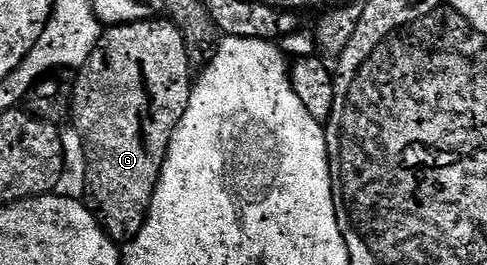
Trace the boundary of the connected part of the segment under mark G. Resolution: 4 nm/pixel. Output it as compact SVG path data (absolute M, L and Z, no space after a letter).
M144 20L142 22L131 22L128 26L108 26L102 31L99 42L96 46L90 47L89 53L84 57L83 65L78 67L74 75L75 87L72 85L69 90L69 122L81 136L81 144L85 160L87 161L87 171L85 172L85 184L87 192L85 195L86 205L92 214L99 219L99 225L107 233L107 237L116 244L126 244L135 237L143 226L143 219L147 217L147 210L153 200L155 186L159 182L159 173L163 167L163 161L167 155L167 149L171 143L171 137L175 131L177 119L183 115L185 108L189 104L189 96L193 85L193 67L189 64L187 55L187 45L181 36L181 32L169 20L163 22L151 22Z

